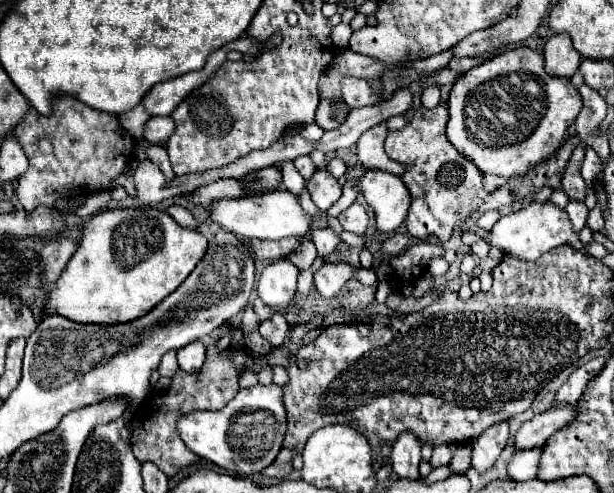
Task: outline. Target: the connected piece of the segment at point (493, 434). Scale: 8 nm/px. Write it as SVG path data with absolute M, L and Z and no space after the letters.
M507 421L485 429L485 433L481 433L477 437L477 441L473 441L471 467L475 467L477 473L485 473L487 469L491 469L493 463L497 461L497 457L501 455L503 447L507 445L507 439L509 439L509 423Z

